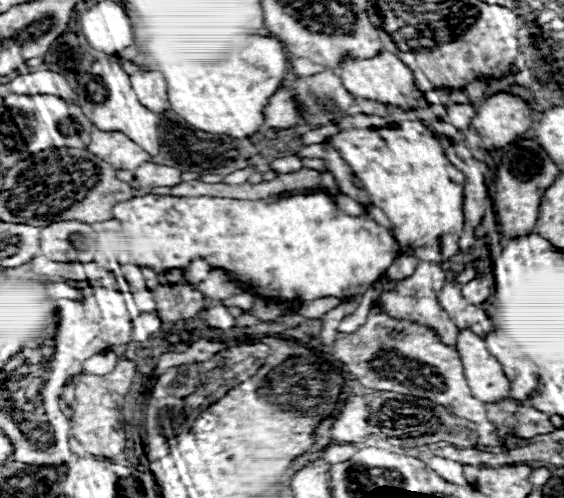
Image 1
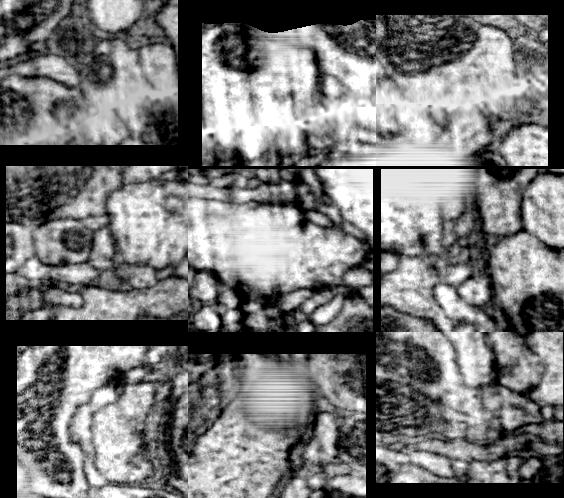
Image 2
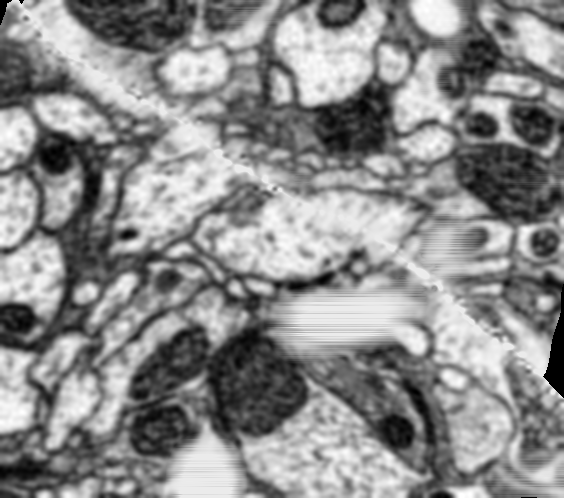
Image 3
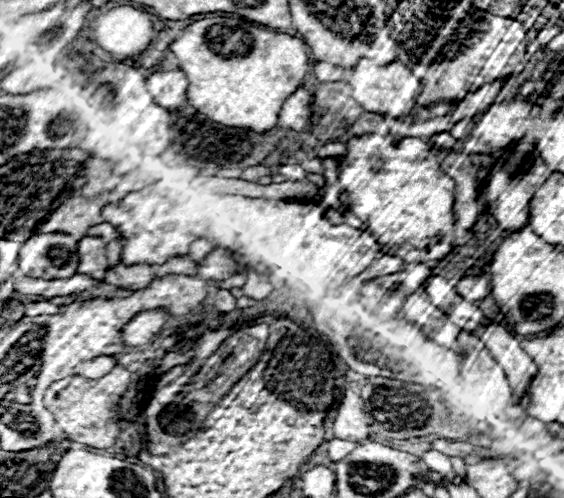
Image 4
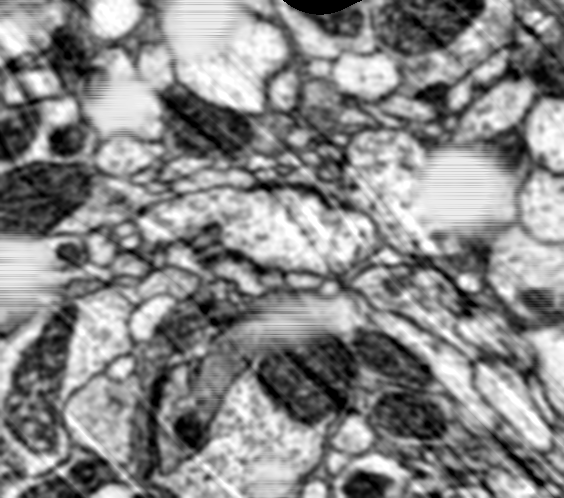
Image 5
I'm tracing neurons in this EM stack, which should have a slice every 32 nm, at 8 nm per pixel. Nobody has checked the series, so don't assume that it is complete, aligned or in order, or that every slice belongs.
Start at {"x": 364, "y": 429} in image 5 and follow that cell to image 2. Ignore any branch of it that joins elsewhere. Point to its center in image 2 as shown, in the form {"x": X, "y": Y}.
{"x": 320, "y": 448}

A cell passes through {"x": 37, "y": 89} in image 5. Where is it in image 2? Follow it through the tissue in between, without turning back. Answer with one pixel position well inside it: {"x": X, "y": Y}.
{"x": 57, "y": 69}

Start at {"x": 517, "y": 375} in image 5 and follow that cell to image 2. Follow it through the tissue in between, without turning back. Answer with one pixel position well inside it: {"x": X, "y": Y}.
{"x": 475, "y": 361}

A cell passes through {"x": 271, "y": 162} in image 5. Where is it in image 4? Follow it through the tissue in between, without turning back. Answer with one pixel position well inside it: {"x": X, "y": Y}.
{"x": 251, "y": 175}

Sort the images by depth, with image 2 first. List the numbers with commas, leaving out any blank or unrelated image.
2, 1, 4, 3, 5

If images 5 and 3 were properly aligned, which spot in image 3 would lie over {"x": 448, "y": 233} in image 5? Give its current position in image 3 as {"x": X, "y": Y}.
{"x": 113, "y": 233}

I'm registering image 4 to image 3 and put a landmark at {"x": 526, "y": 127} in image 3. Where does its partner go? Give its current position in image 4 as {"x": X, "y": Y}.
{"x": 16, "y": 127}

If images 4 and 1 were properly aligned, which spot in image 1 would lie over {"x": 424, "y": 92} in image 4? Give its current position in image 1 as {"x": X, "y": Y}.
{"x": 415, "y": 77}

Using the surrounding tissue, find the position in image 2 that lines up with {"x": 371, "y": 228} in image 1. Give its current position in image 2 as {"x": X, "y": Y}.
{"x": 338, "y": 233}

